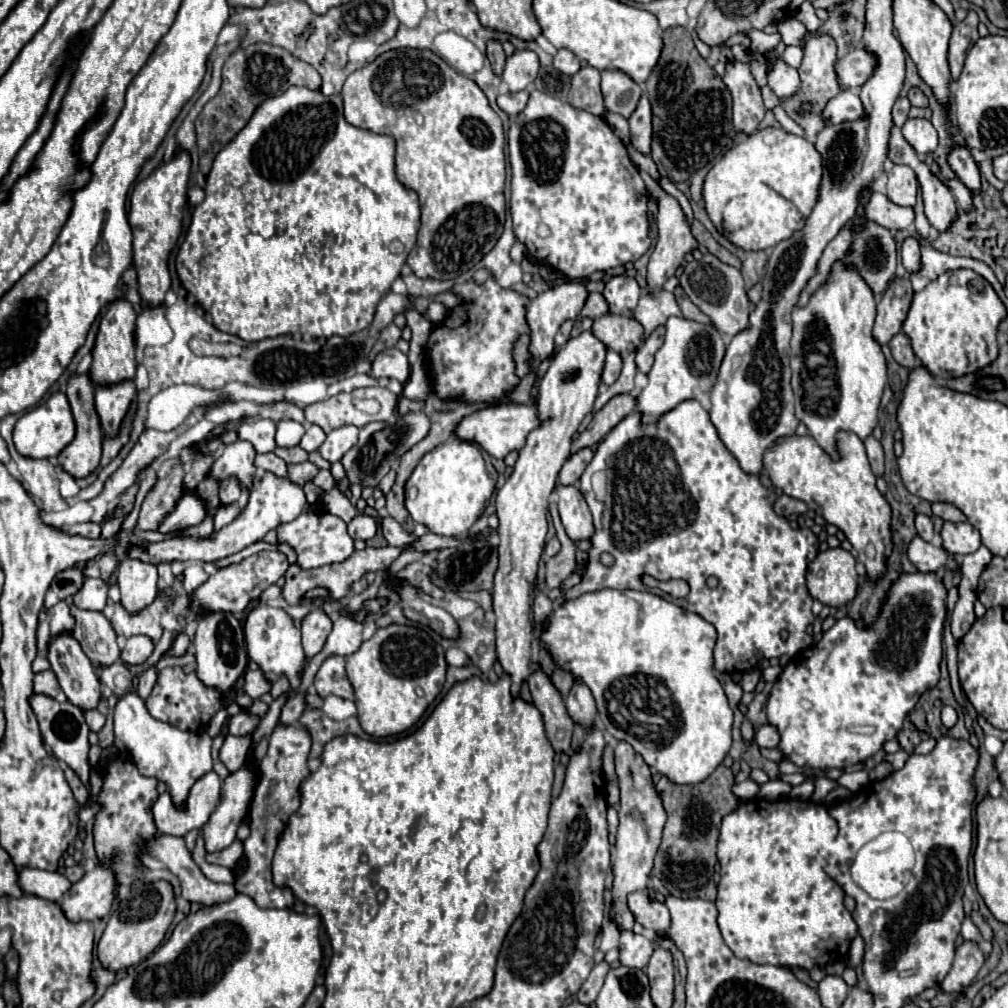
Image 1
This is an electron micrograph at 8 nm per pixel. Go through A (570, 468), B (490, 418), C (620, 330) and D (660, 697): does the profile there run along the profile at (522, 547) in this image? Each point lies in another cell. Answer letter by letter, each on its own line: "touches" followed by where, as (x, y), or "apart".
A: touches (561, 467)
B: touches (534, 427)
C: touches (598, 339)
D: touches (539, 638)

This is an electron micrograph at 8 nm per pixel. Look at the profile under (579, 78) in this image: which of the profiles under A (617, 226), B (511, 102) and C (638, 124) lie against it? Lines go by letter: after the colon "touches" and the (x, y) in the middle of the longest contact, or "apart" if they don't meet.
A: touches (583, 109)
B: apart
C: apart

